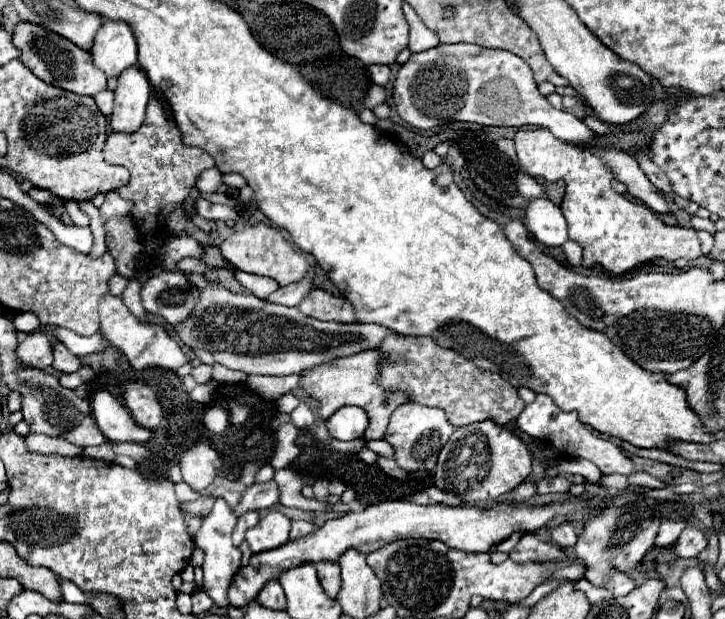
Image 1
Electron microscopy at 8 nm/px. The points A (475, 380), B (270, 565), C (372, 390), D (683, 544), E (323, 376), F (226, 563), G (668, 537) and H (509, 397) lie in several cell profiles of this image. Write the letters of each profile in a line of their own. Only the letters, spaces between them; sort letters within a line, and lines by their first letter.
A H
B
C E
D
F
G

